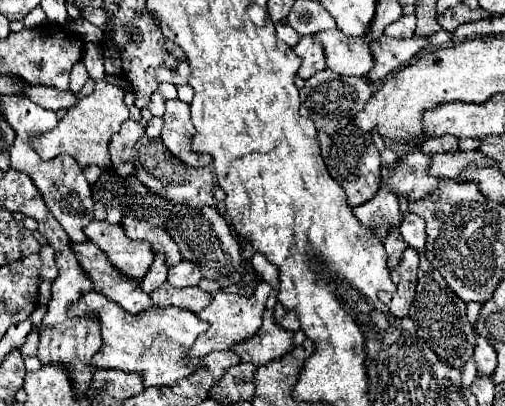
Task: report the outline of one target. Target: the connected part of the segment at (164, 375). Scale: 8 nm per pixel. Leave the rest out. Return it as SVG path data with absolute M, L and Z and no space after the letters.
M87 291L67 309L69 317L97 317L103 333L103 347L91 359L91 367L99 369L121 369L125 373L139 373L143 377L145 387L161 387L173 385L183 379L183 373L193 373L193 367L183 367L181 357L187 357L189 345L197 339L197 335L205 333L209 325L201 321L195 313L177 307L157 307L153 313L127 313L117 307L113 301L105 299L95 291Z

